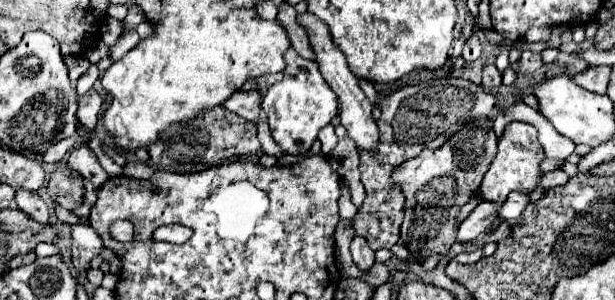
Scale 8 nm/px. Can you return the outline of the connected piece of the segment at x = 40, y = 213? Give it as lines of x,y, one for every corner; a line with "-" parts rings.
18,190
16,192
16,202
30,218
34,218
40,224
48,224
48,216
50,216
48,206
38,194
32,194
28,190

